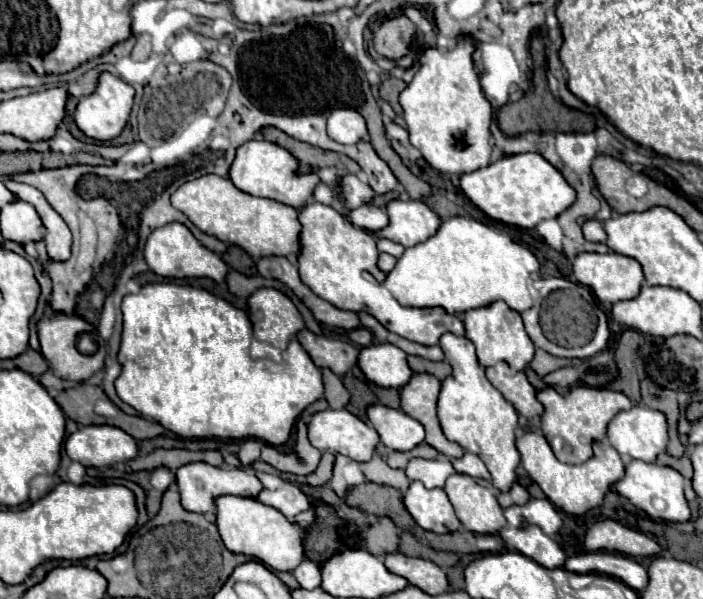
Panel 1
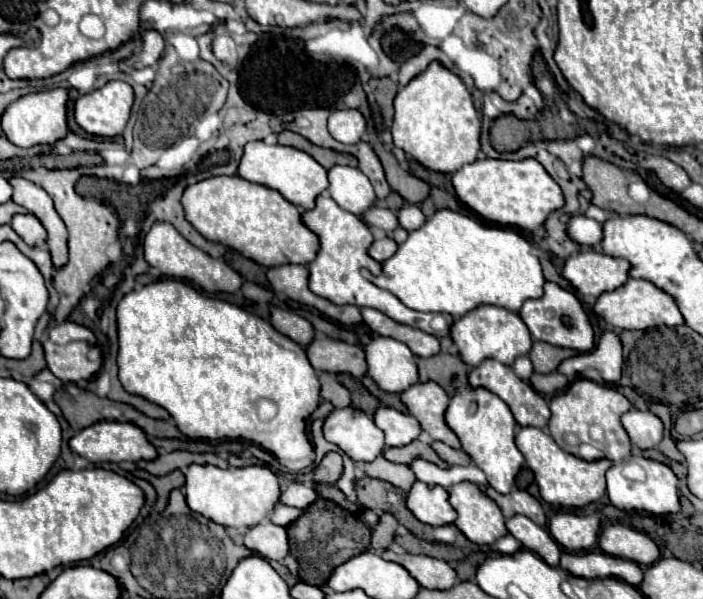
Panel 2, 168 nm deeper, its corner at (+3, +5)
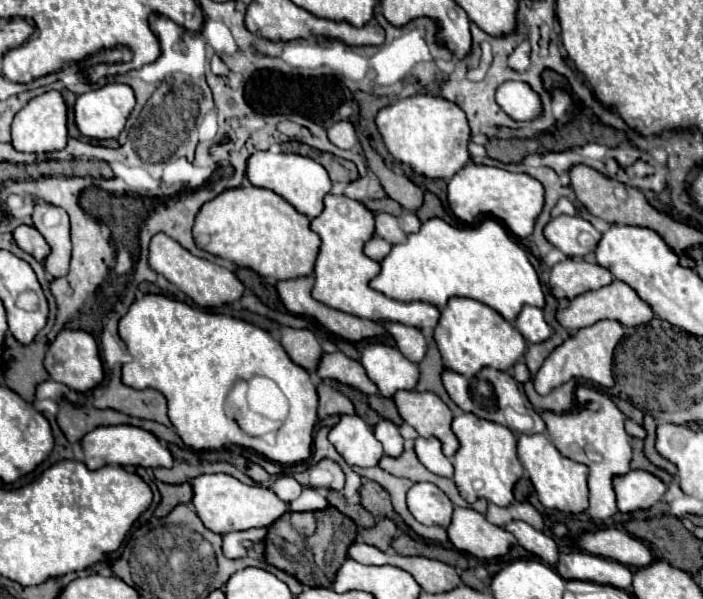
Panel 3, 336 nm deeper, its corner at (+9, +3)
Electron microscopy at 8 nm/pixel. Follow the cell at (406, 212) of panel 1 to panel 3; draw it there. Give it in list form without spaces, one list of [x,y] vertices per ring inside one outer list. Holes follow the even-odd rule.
[[[403,211],[399,219],[401,219],[401,227],[405,233],[415,233],[421,227],[421,223],[413,211]]]

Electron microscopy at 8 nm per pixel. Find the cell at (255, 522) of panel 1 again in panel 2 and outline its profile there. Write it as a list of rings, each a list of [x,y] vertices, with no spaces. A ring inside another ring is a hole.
[[[261,523],[249,529],[245,533],[245,547],[263,559],[273,561],[281,561],[289,555],[289,539],[285,535],[285,527],[273,523]]]

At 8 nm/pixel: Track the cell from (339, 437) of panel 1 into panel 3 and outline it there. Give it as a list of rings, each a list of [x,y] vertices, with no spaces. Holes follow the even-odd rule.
[[[341,415],[339,423],[329,431],[331,445],[343,455],[343,459],[353,467],[373,467],[383,457],[383,445],[375,439],[373,429],[359,415]]]

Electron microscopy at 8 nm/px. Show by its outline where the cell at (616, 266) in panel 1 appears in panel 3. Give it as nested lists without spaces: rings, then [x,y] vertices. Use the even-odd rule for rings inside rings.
[[[569,257],[551,269],[549,287],[557,299],[575,299],[587,291],[601,289],[613,281],[609,269],[585,259]]]

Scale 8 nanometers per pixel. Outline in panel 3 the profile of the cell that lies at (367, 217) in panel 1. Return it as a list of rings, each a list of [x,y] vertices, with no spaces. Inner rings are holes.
[[[375,213],[375,235],[389,241],[389,243],[403,243],[407,235],[401,229],[399,217],[393,217],[389,213]]]

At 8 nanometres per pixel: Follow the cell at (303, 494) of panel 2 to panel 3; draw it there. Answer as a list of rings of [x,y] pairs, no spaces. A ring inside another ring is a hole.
[[[303,487],[303,493],[289,503],[289,511],[319,511],[327,507],[325,493],[313,487]]]

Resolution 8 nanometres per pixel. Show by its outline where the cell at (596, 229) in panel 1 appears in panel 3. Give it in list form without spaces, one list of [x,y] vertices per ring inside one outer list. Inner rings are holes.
[[[559,215],[547,223],[545,237],[567,257],[583,257],[595,251],[601,233],[585,217]]]

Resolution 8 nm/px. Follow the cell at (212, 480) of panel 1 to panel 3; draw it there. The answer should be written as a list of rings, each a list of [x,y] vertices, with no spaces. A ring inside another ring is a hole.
[[[223,473],[199,475],[193,479],[191,485],[193,485],[191,505],[197,517],[203,521],[207,529],[219,535],[225,535],[229,531],[247,531],[253,527],[265,527],[285,513],[285,503],[271,489],[261,485],[241,483],[231,475],[223,475]]]

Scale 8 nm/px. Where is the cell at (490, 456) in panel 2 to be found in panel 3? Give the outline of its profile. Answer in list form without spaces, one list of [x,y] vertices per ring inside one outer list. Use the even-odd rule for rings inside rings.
[[[461,413],[453,417],[451,429],[459,439],[459,449],[451,461],[455,467],[453,481],[461,495],[469,503],[473,503],[477,497],[485,497],[495,505],[509,505],[513,501],[513,485],[523,475],[523,465],[519,463],[515,451],[517,435],[509,427],[503,427],[495,421],[483,421],[473,413]]]

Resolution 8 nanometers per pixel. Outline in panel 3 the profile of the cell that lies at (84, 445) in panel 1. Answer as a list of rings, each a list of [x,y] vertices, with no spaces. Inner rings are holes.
[[[115,425],[115,427],[97,427],[81,439],[81,447],[85,453],[83,463],[87,469],[101,469],[105,465],[139,465],[139,467],[171,467],[173,457],[169,449],[149,431],[131,427],[131,425]]]

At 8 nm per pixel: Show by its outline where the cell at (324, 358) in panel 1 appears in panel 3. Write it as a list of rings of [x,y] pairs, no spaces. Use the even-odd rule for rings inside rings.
[[[341,351],[335,353],[323,353],[319,363],[317,363],[317,371],[315,371],[321,379],[335,379],[341,381],[345,385],[351,385],[367,395],[377,393],[375,383],[367,377],[363,365],[351,357],[347,357]]]

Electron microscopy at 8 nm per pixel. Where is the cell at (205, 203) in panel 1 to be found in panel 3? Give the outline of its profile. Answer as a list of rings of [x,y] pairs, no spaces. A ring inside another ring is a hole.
[[[253,185],[225,189],[215,199],[203,203],[195,217],[193,239],[199,249],[273,279],[311,275],[321,243],[319,235],[309,227],[309,217],[301,215],[277,193]]]

